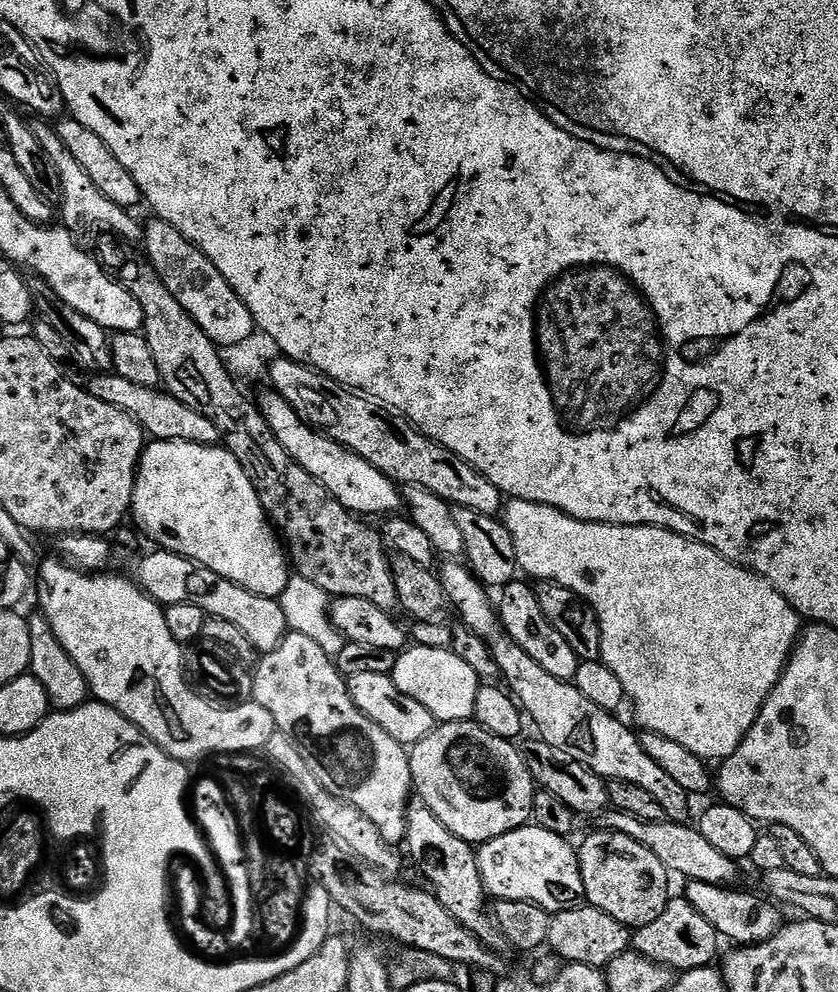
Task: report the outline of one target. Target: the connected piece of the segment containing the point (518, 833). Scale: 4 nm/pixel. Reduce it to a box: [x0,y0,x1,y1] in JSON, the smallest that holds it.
[476,826,586,914]

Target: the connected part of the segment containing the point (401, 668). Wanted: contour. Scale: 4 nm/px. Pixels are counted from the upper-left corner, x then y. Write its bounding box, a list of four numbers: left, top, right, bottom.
[391,646,482,724]

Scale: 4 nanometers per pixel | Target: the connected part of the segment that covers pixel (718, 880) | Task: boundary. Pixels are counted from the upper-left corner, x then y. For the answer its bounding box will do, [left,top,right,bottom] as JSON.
[602,810,737,886]

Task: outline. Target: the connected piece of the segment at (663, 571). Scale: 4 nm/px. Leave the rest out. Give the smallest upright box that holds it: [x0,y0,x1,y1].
[502,499,802,762]

